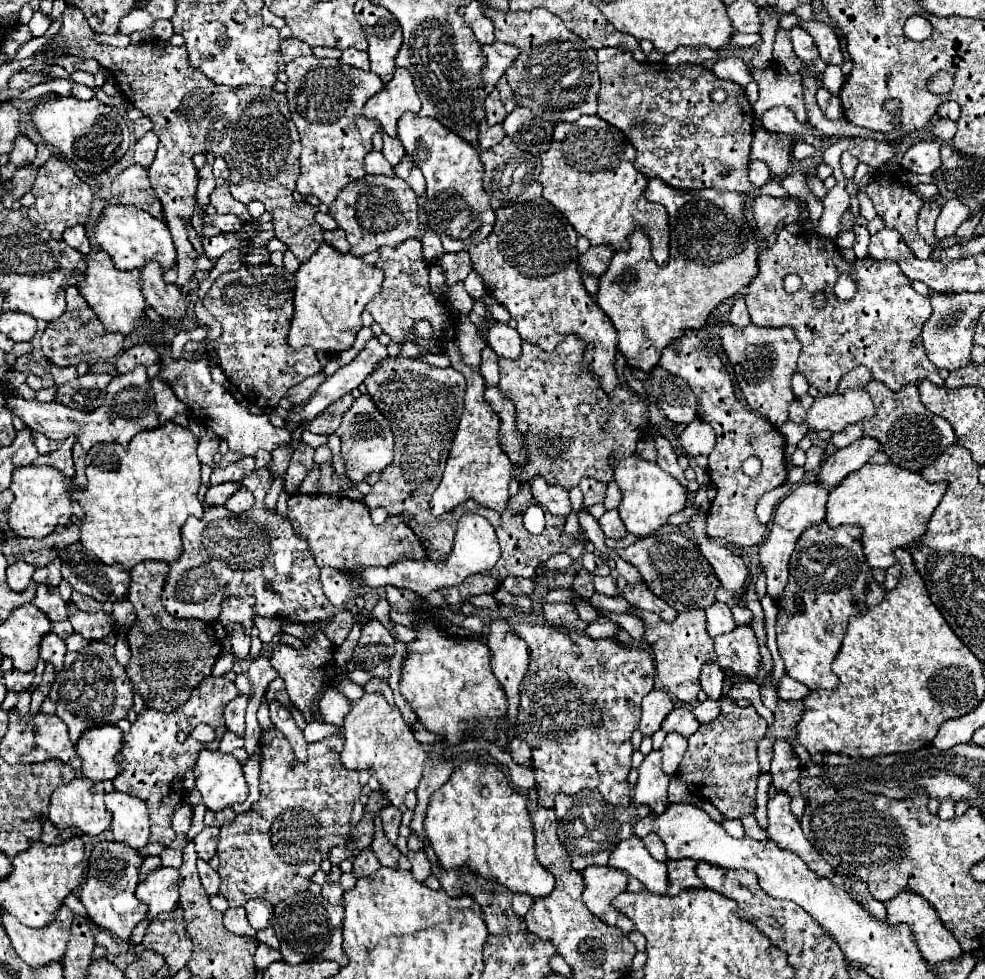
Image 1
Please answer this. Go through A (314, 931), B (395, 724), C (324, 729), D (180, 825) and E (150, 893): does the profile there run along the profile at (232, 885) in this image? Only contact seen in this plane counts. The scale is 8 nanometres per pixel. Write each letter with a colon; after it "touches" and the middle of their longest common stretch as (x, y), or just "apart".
A: touches (291, 895)
B: touches (340, 755)
C: touches (322, 737)
D: apart
E: apart

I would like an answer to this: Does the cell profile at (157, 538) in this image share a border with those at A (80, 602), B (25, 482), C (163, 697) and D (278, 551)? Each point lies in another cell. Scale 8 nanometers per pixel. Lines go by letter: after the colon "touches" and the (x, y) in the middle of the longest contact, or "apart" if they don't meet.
A: apart
B: touches (77, 500)
C: touches (149, 560)
D: touches (181, 534)

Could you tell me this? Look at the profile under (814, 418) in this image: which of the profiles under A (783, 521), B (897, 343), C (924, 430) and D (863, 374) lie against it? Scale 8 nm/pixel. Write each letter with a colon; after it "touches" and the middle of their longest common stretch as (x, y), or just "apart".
A: apart
B: touches (827, 394)
C: touches (873, 403)
D: touches (849, 390)

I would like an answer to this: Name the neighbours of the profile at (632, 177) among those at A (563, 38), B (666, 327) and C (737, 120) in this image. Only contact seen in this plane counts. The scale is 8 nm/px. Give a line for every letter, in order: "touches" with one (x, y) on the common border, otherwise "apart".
A: touches (575, 120)
B: touches (668, 226)
C: touches (628, 140)

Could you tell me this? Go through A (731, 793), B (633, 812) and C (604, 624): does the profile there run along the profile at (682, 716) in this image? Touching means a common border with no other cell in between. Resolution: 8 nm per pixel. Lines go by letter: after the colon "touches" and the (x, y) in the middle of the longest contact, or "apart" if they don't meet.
A: touches (693, 733)
B: apart
C: apart

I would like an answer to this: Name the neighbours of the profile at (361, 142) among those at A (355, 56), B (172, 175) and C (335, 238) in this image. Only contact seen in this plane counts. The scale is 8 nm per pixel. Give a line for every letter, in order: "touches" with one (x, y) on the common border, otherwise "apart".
A: touches (353, 66)
B: touches (299, 139)
C: apart

